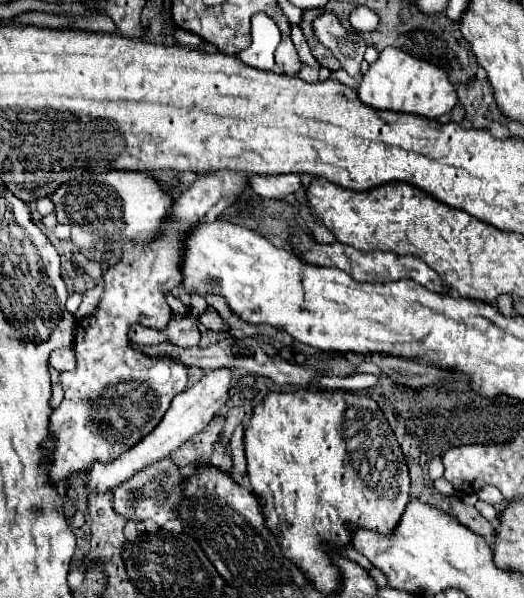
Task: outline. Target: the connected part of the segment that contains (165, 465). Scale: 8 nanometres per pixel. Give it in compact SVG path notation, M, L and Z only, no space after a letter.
M165 458L161 462L155 462L147 468L143 468L133 478L129 478L121 486L117 486L113 490L113 508L115 508L117 514L121 514L127 520L147 520L147 518L151 518L159 526L163 526L163 522L167 518L169 520L177 518L175 504L179 504L179 500L181 500L181 482L183 482L183 476L181 476L179 468L171 460Z

